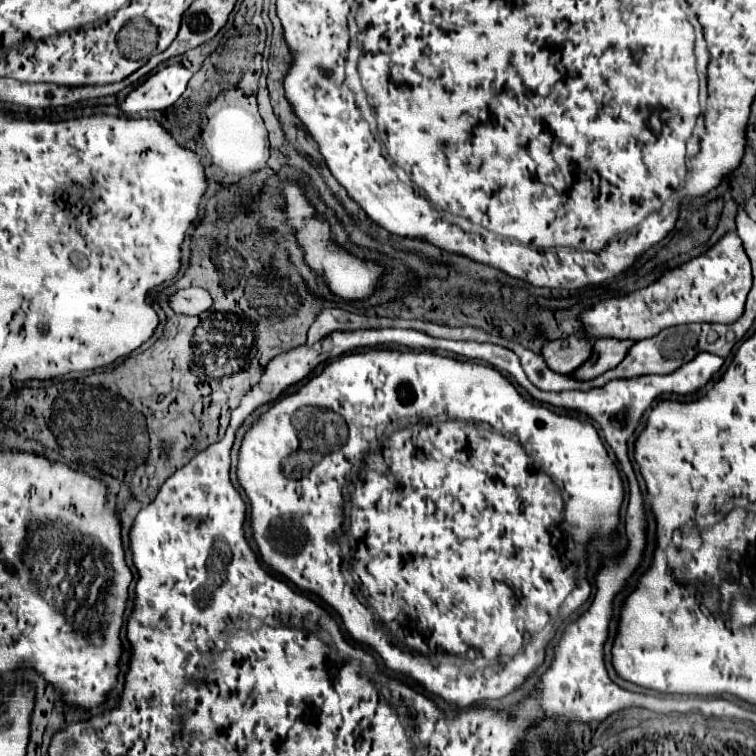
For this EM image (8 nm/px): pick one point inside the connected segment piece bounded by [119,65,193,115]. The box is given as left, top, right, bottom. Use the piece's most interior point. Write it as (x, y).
(162, 90)

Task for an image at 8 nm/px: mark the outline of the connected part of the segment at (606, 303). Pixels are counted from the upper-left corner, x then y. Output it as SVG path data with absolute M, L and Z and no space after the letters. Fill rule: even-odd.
M735 231L725 233L707 253L681 263L675 269L667 269L653 285L633 291L625 297L609 297L599 303L595 303L589 309L583 309L577 319L581 325L585 325L587 339L603 339L603 337L615 337L615 339L645 339L657 335L665 327L673 325L685 325L685 323L733 323L737 317L743 315L747 293L751 291L753 275L751 275L751 263L743 249L743 241Z

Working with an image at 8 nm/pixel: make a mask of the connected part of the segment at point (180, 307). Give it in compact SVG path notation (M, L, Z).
M189 287L189 289L179 289L169 295L169 307L175 313L181 315L201 315L211 307L211 295L205 289L199 287Z

